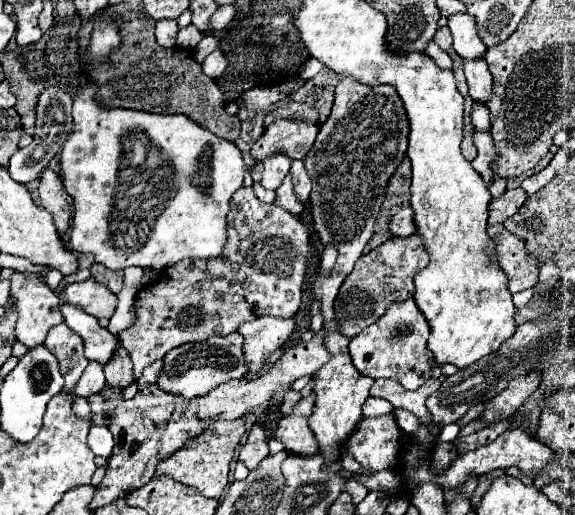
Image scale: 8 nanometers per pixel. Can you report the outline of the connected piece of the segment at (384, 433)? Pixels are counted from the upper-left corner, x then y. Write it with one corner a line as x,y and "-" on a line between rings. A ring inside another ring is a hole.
394,413
362,417
358,429
344,441
344,451
352,455
368,475
394,469
400,455
400,429

